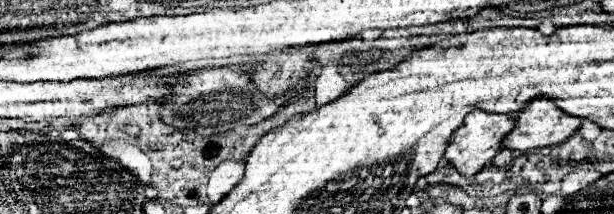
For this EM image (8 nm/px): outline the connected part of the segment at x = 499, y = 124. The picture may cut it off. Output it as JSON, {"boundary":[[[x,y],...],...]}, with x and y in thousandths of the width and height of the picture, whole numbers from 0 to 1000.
{"boundary":[[[774,509],[774,528],[761,537],[761,575],[754,575],[741,612],[741,631],[738,631],[738,650],[735,650],[735,668],[731,668],[728,706],[725,706],[725,743],[751,818],[767,827],[767,818],[780,808],[787,780],[800,771],[800,743],[819,687],[819,640],[826,640],[826,621],[832,621],[836,593],[839,593],[839,556],[829,547],[829,537],[793,537],[783,509]]]}

